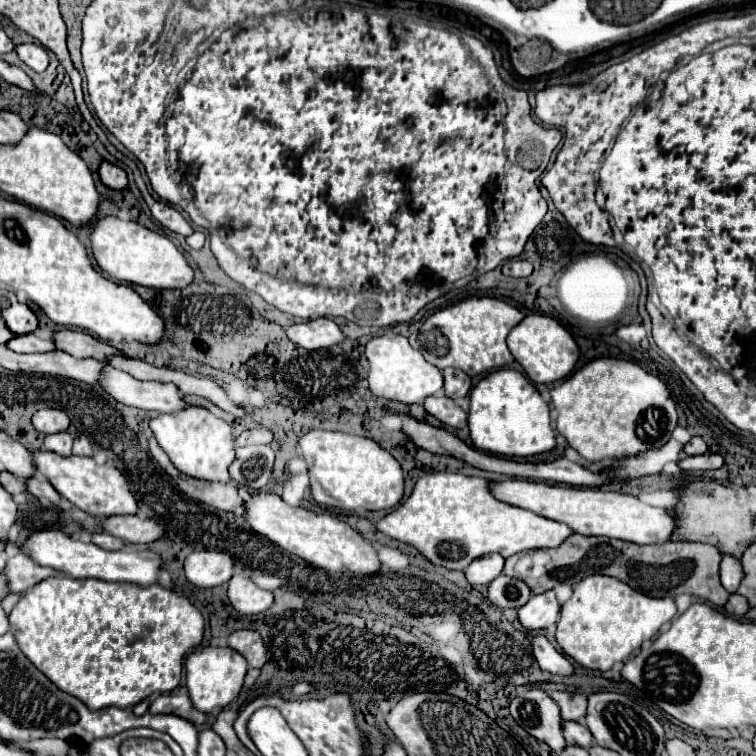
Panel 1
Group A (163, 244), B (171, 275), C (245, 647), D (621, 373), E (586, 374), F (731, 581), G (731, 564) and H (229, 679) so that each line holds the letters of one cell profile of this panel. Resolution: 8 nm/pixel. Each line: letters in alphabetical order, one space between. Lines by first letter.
A B
C
D E
F G
H

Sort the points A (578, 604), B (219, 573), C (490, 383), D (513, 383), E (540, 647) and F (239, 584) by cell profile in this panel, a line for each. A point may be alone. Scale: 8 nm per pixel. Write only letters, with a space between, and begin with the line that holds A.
A
B
C D
E
F

